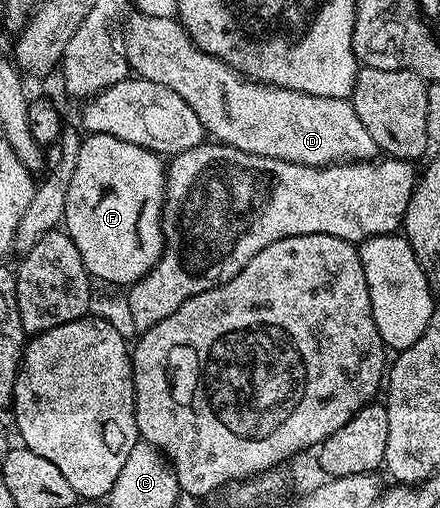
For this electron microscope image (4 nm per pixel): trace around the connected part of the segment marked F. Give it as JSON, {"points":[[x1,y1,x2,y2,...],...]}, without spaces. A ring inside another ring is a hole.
{"points":[[87,134,81,144,81,152,77,152,77,168,73,172,73,180,69,180,69,196,65,200,63,222,65,232,77,244,77,252,81,252,81,260,85,264,92,279,108,282,111,286,129,288,137,280,141,280,152,270,163,256,163,194,167,190,167,172,165,162,160,155,151,150,142,150,137,144,129,144,125,140,117,140,108,134]]}

